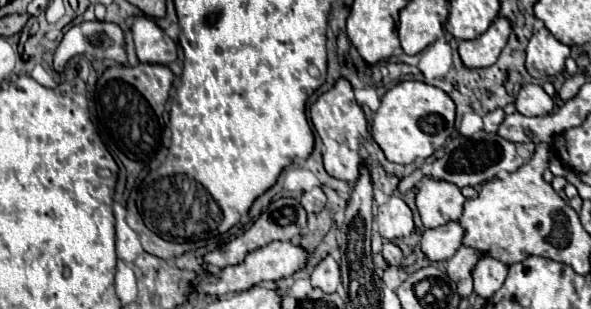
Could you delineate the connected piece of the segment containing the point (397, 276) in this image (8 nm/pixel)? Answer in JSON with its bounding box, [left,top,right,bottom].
[382,266,404,290]

